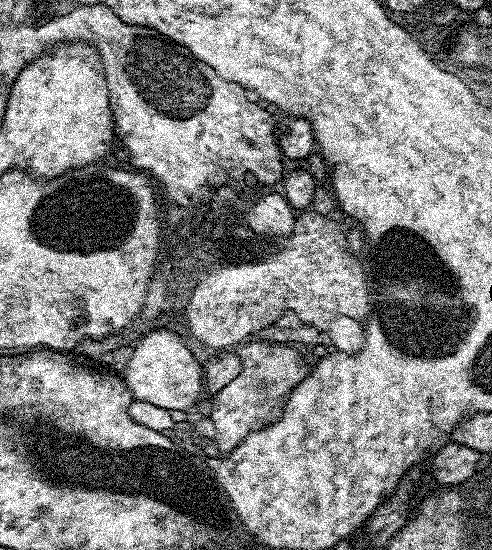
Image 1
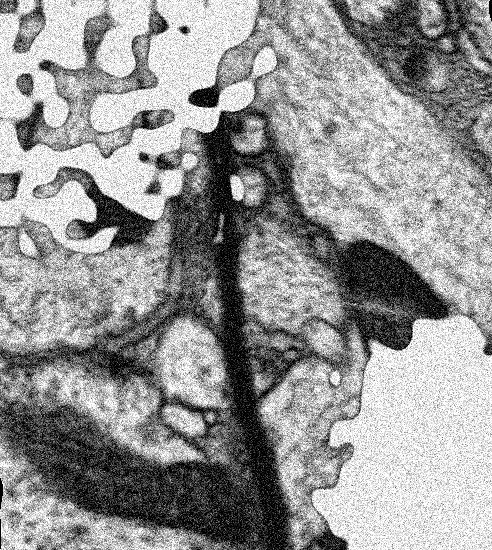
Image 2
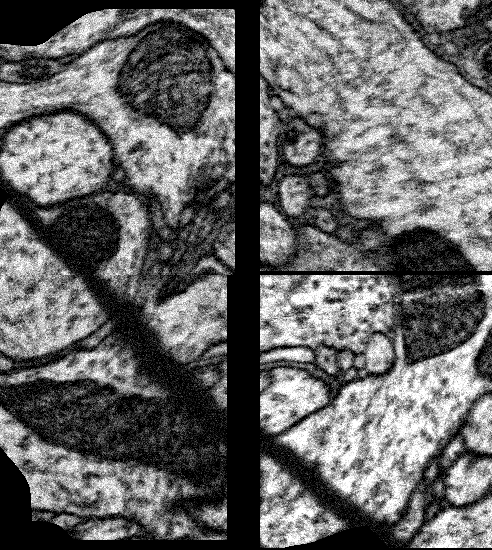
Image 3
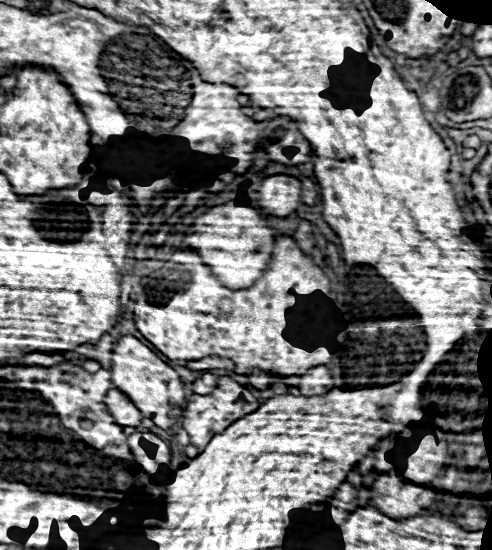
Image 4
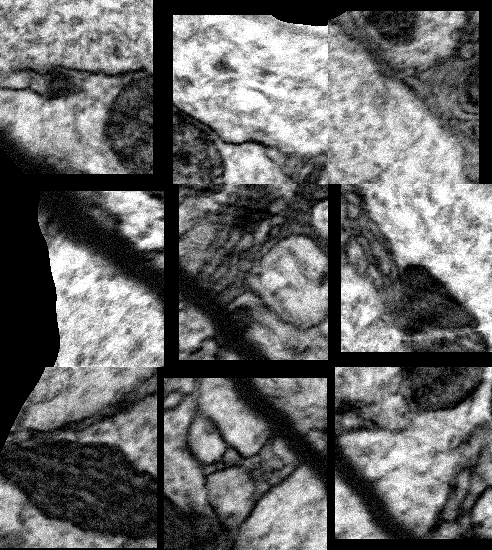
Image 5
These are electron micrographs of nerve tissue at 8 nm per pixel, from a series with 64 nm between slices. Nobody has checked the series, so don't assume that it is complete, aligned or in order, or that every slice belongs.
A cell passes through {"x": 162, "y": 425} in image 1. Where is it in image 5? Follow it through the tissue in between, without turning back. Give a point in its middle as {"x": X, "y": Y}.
{"x": 208, "y": 445}

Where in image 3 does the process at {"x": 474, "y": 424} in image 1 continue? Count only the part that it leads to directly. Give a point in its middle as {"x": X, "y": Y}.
{"x": 491, "y": 424}

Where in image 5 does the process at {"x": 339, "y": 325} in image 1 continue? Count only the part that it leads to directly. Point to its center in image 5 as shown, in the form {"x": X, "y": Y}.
{"x": 393, "y": 412}

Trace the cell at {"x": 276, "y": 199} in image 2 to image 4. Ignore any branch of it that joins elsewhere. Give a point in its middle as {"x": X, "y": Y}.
{"x": 304, "y": 235}

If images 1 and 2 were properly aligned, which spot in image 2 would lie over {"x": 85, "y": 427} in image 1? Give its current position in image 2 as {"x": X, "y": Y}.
{"x": 115, "y": 443}

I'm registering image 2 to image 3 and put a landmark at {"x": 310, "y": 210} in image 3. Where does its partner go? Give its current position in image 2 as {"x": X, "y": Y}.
{"x": 269, "y": 204}

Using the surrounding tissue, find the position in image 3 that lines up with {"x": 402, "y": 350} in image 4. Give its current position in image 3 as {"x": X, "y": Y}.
{"x": 457, "y": 317}

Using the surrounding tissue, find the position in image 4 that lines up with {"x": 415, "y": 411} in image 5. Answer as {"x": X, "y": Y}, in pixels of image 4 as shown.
{"x": 342, "y": 388}

